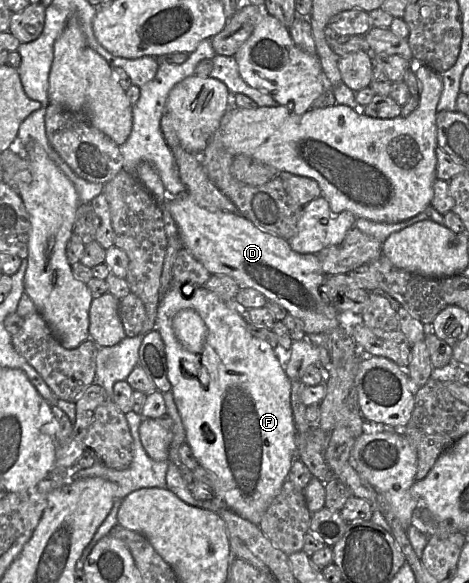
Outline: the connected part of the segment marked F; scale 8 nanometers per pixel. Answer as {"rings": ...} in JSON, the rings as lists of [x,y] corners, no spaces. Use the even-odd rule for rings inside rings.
{"rings":[[[172,281],[171,286],[161,297],[157,308],[155,330],[160,333],[160,336],[165,345],[166,361],[167,361],[167,377],[171,383],[171,392],[173,393],[174,400],[180,416],[182,418],[185,433],[186,442],[189,444],[193,455],[197,459],[200,466],[208,470],[214,479],[214,496],[222,500],[230,510],[234,511],[241,518],[248,520],[257,526],[262,519],[263,514],[270,506],[275,497],[280,493],[284,482],[287,480],[288,473],[291,465],[296,458],[296,426],[293,418],[293,412],[291,408],[291,380],[285,372],[285,368],[281,365],[277,358],[274,348],[268,345],[263,340],[255,337],[248,329],[245,311],[235,302],[225,302],[213,292],[206,289],[204,286],[195,286],[193,293],[190,297],[186,296],[181,288],[184,284]],[[183,309],[193,309],[202,318],[204,324],[207,327],[207,336],[203,345],[203,349],[200,353],[192,353],[186,350],[180,342],[177,340],[173,330],[173,318]]]}

